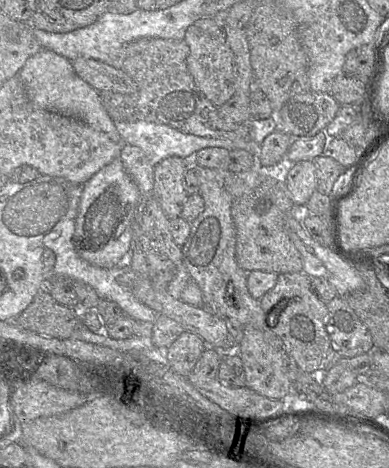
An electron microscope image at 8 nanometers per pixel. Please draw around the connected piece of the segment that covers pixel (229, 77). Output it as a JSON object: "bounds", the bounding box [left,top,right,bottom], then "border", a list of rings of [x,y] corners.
{"bounds":[184,17,236,107],"border":[[[202,17],[188,27],[184,41],[190,48],[187,64],[196,86],[215,107],[220,107],[236,92],[233,54],[223,29],[214,17]]]}

